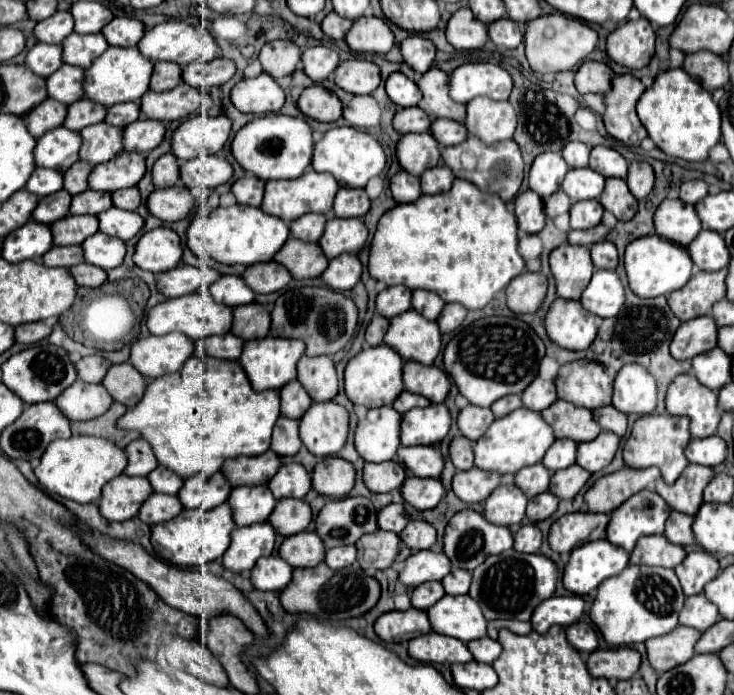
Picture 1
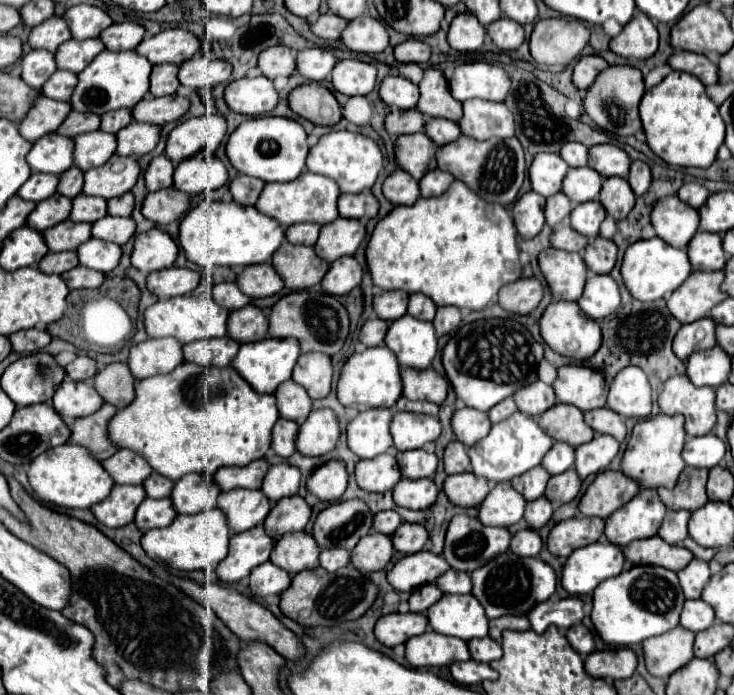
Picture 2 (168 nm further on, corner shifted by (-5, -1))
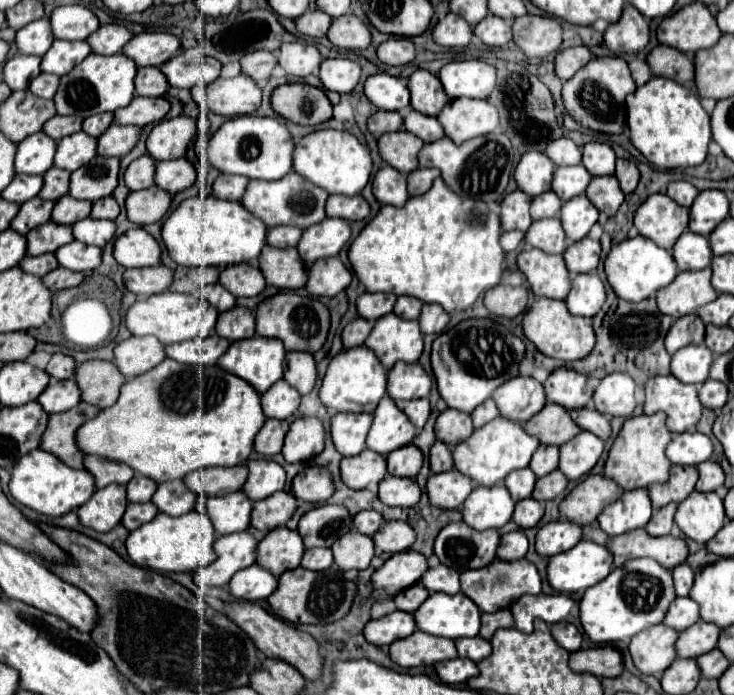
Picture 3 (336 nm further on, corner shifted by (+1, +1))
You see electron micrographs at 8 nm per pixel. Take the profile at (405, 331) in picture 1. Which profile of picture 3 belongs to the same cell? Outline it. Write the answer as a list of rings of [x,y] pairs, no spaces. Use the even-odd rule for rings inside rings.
[[[386,314],[374,322],[364,344],[378,356],[382,366],[390,370],[398,360],[418,362],[422,354],[422,332],[416,320]]]

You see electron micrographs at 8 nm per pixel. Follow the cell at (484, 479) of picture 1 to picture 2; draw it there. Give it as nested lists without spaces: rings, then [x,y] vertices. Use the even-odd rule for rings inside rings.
[[[464,472],[448,476],[444,482],[444,492],[454,504],[470,508],[482,504],[482,500],[490,492],[490,484],[486,478],[480,478],[472,472]]]

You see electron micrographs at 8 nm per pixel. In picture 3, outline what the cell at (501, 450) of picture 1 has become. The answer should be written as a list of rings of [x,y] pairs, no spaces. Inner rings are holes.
[[[498,416],[482,428],[476,428],[468,440],[460,442],[460,446],[452,450],[454,468],[468,476],[476,486],[494,486],[504,480],[512,470],[526,468],[538,444],[540,442],[536,442],[536,438],[524,432],[522,424]]]

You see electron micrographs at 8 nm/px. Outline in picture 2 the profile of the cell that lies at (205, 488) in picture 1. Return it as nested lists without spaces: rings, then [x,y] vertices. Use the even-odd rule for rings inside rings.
[[[186,474],[174,484],[170,500],[178,514],[196,514],[214,508],[218,494],[216,482],[208,482],[202,474]]]

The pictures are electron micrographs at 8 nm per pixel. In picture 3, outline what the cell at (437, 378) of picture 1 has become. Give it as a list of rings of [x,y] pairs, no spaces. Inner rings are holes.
[[[396,362],[396,366],[388,372],[388,396],[392,400],[414,400],[428,398],[432,388],[432,378],[424,372],[424,368],[414,362]]]

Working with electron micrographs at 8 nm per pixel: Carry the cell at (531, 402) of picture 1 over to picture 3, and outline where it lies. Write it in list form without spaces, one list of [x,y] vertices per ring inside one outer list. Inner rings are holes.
[[[516,376],[500,384],[492,392],[492,400],[498,406],[500,416],[518,424],[528,422],[546,404],[542,384],[528,376]]]

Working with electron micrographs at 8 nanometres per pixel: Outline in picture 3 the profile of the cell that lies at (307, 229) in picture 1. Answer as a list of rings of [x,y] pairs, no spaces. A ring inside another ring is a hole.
[[[276,226],[268,230],[266,244],[274,248],[288,248],[288,246],[296,246],[300,236],[302,236],[302,230],[296,226]]]

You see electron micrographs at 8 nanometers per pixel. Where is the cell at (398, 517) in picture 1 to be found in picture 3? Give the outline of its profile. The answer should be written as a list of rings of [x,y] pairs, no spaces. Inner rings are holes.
[[[362,510],[352,518],[352,528],[360,534],[372,536],[382,524],[382,516],[376,510]]]

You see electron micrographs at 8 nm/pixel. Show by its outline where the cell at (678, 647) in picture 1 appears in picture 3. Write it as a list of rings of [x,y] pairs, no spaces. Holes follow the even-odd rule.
[[[656,624],[632,636],[628,650],[634,660],[634,666],[642,674],[652,674],[656,678],[662,678],[662,672],[676,660],[676,650],[674,650],[676,638],[678,632],[664,624]]]

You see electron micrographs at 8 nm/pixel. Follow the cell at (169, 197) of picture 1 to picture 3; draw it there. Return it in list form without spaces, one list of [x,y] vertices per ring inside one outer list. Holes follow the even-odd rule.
[[[152,186],[146,190],[130,192],[126,198],[126,216],[138,226],[158,222],[170,208],[170,194]]]

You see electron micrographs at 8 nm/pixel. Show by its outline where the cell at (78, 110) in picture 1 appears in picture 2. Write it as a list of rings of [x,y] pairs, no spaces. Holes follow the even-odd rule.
[[[72,110],[68,114],[68,118],[62,122],[62,126],[58,128],[58,132],[64,134],[64,136],[68,136],[68,138],[74,138],[78,134],[92,132],[92,130],[98,130],[98,128],[100,128],[100,116],[98,114]]]

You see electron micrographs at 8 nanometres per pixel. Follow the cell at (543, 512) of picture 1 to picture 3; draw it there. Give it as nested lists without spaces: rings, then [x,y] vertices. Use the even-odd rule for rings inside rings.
[[[526,498],[526,500],[520,500],[516,504],[512,520],[516,522],[518,528],[526,530],[526,528],[534,528],[540,522],[542,514],[544,514],[542,504],[538,500],[534,500],[534,498]]]

